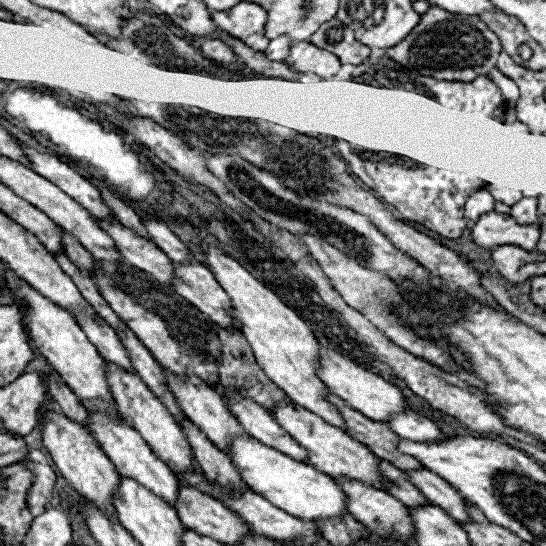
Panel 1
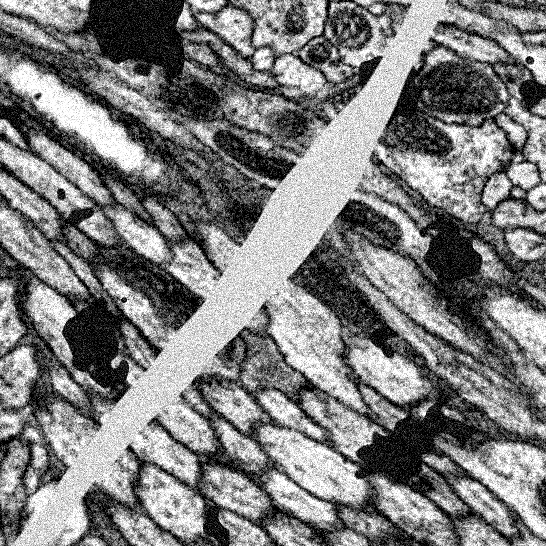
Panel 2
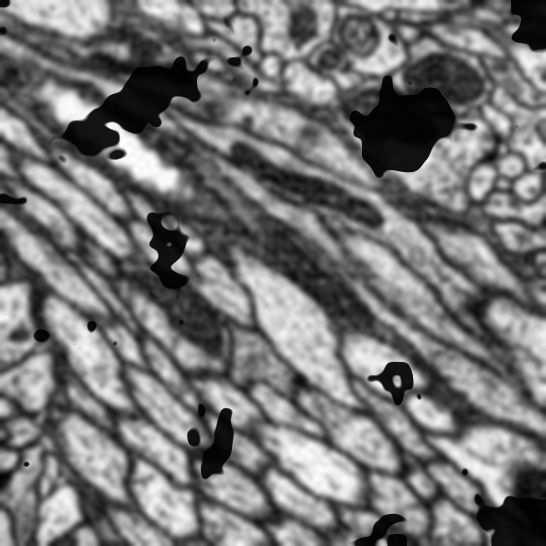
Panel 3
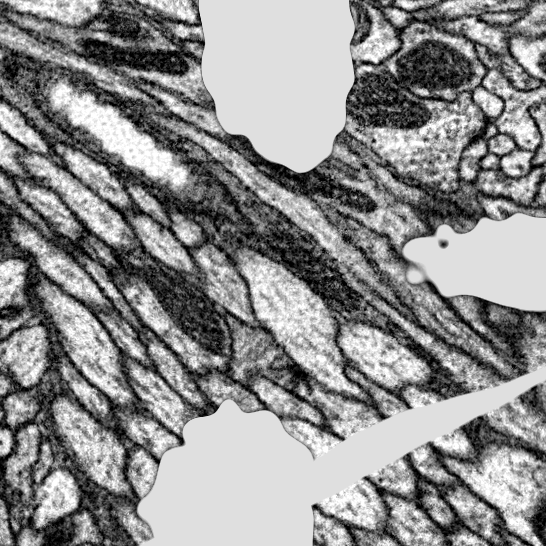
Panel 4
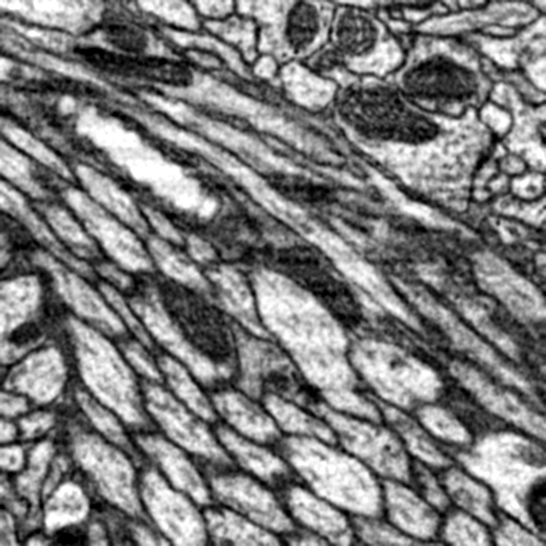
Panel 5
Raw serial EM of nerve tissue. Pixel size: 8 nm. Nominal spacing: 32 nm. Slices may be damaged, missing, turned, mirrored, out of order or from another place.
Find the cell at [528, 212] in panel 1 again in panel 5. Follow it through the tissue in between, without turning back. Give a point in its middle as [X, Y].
[529, 186]

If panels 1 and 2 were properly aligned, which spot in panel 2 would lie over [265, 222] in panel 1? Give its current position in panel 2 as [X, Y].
[249, 181]

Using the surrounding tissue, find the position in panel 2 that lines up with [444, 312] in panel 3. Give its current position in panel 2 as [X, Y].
[452, 317]

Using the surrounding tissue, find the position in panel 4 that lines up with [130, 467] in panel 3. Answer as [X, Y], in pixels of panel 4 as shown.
[123, 453]

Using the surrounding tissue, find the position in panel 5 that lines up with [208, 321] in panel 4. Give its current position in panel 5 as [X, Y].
[212, 328]

